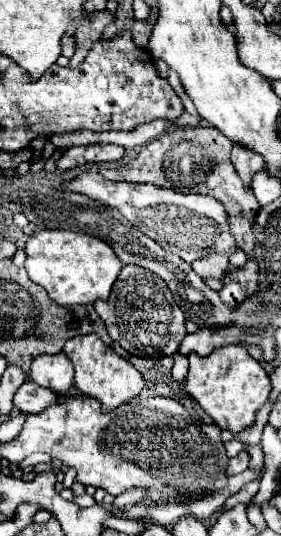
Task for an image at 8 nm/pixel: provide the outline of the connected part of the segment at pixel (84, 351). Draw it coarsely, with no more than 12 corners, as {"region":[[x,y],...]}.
{"region":[[99,335],[65,343],[75,387],[105,411],[137,397],[141,373]]}

